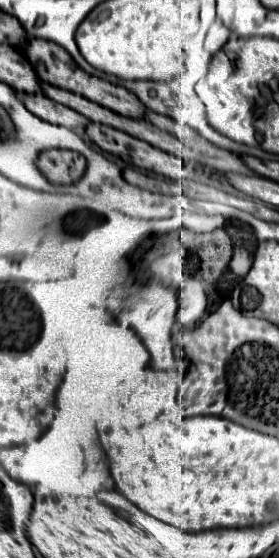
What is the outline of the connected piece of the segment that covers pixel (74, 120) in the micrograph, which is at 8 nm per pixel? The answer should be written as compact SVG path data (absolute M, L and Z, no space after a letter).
M19 93L19 97L23 99L25 107L29 111L33 111L37 117L41 117L43 121L49 121L49 123L55 123L61 127L69 127L73 131L83 131L83 127L89 125L89 121L81 113L77 113L65 105L53 103L53 99L49 99L49 97L25 95L25 93Z

